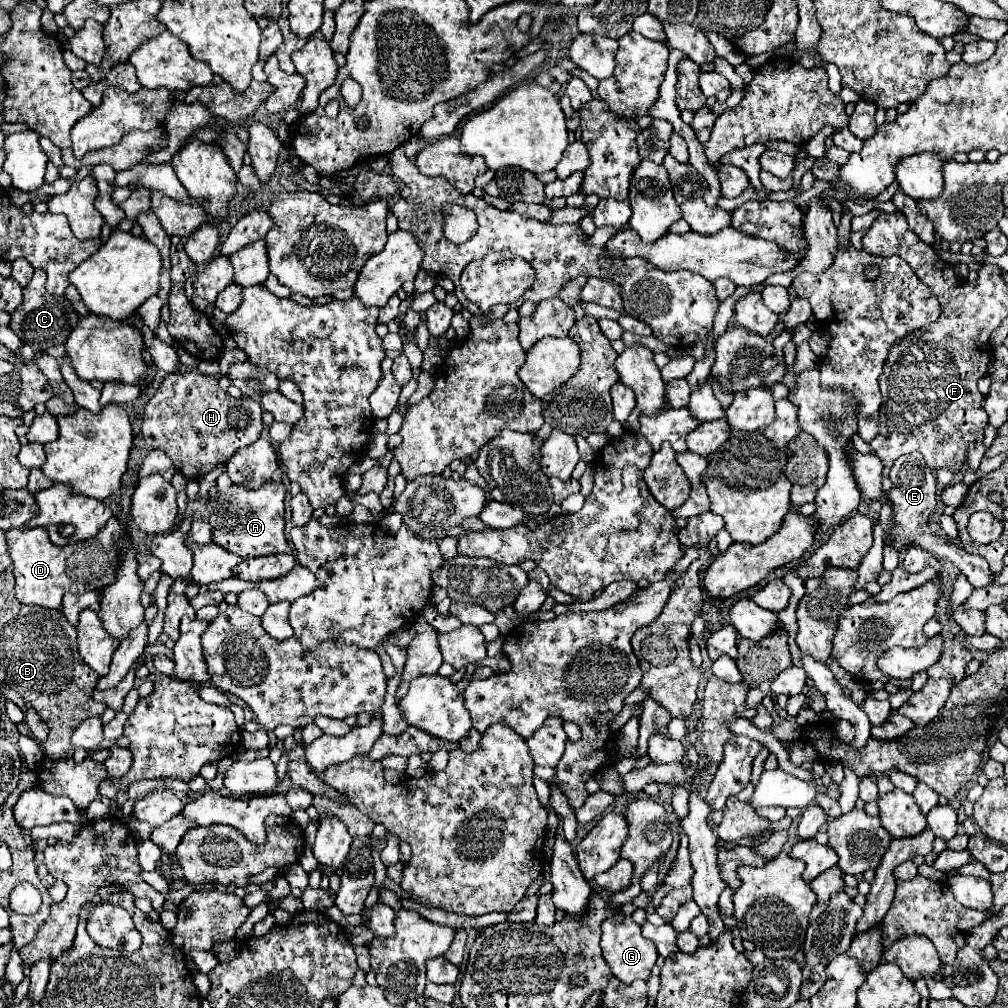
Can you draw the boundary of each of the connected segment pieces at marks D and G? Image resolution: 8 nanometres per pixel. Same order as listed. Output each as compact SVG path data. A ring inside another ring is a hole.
M110 518L96 538L60 548L50 542L46 530L40 526L30 530L20 530L20 528L8 530L6 540L14 562L18 602L36 604L42 608L60 608L62 596L68 592L84 594L88 590L102 590L104 584L106 586L112 584L120 562L116 540L122 534L124 534L124 526L118 522L118 518Z
M616 914L608 920L604 920L600 946L602 946L602 956L608 962L612 974L618 980L622 980L624 984L630 984L632 980L648 980L650 978L650 970L656 964L658 952L656 952L656 946L642 936L642 928L632 920L632 916Z

